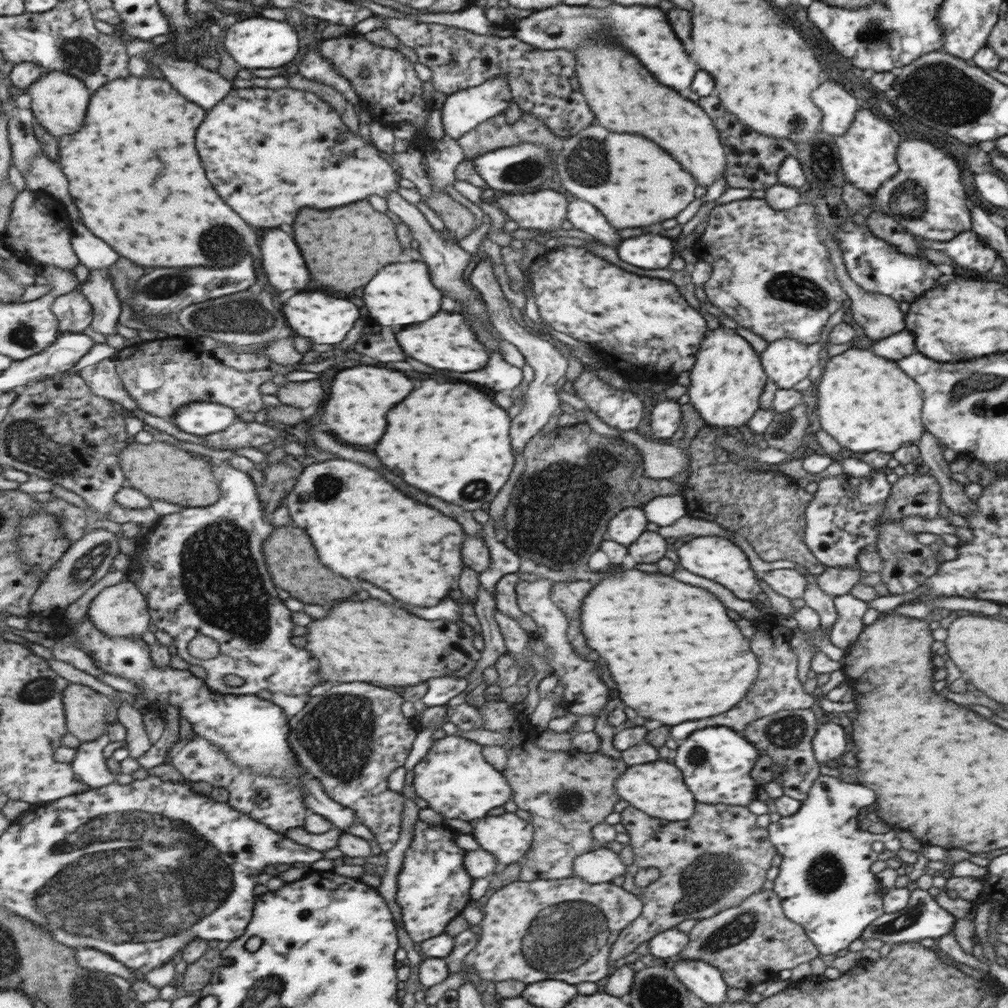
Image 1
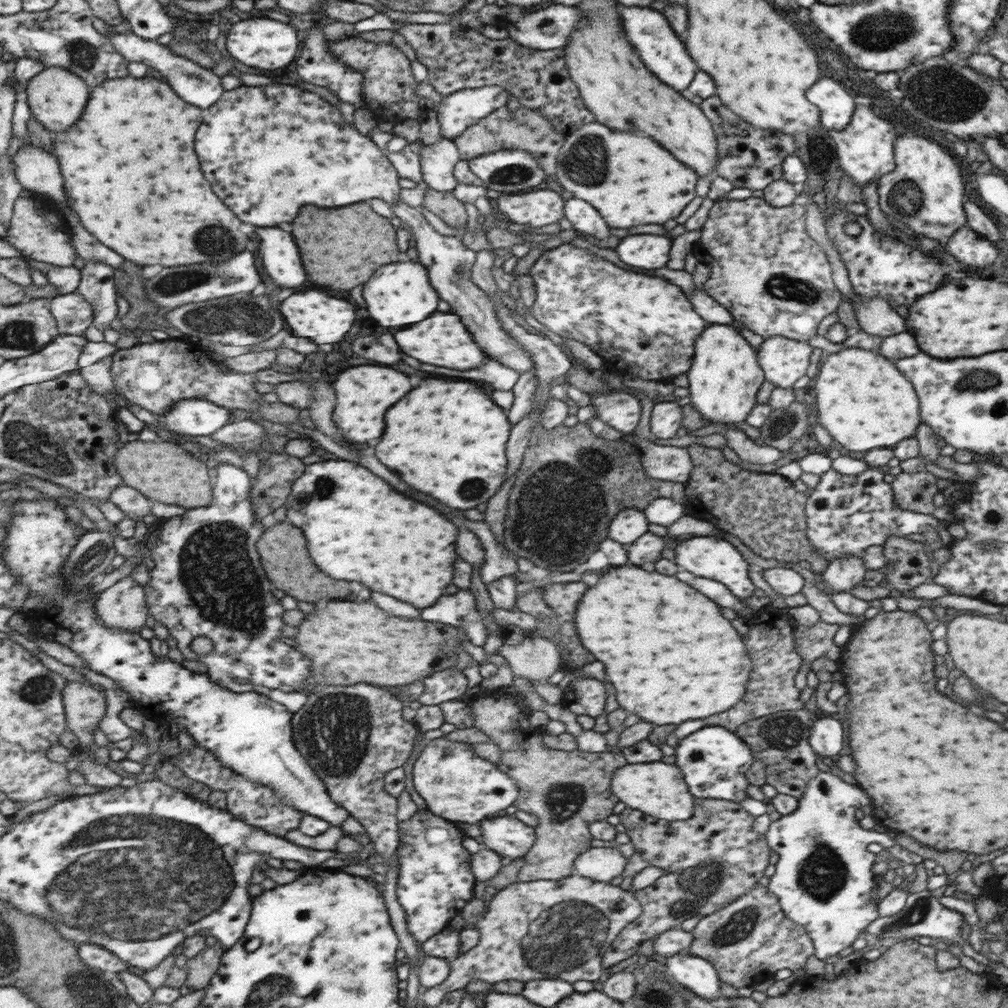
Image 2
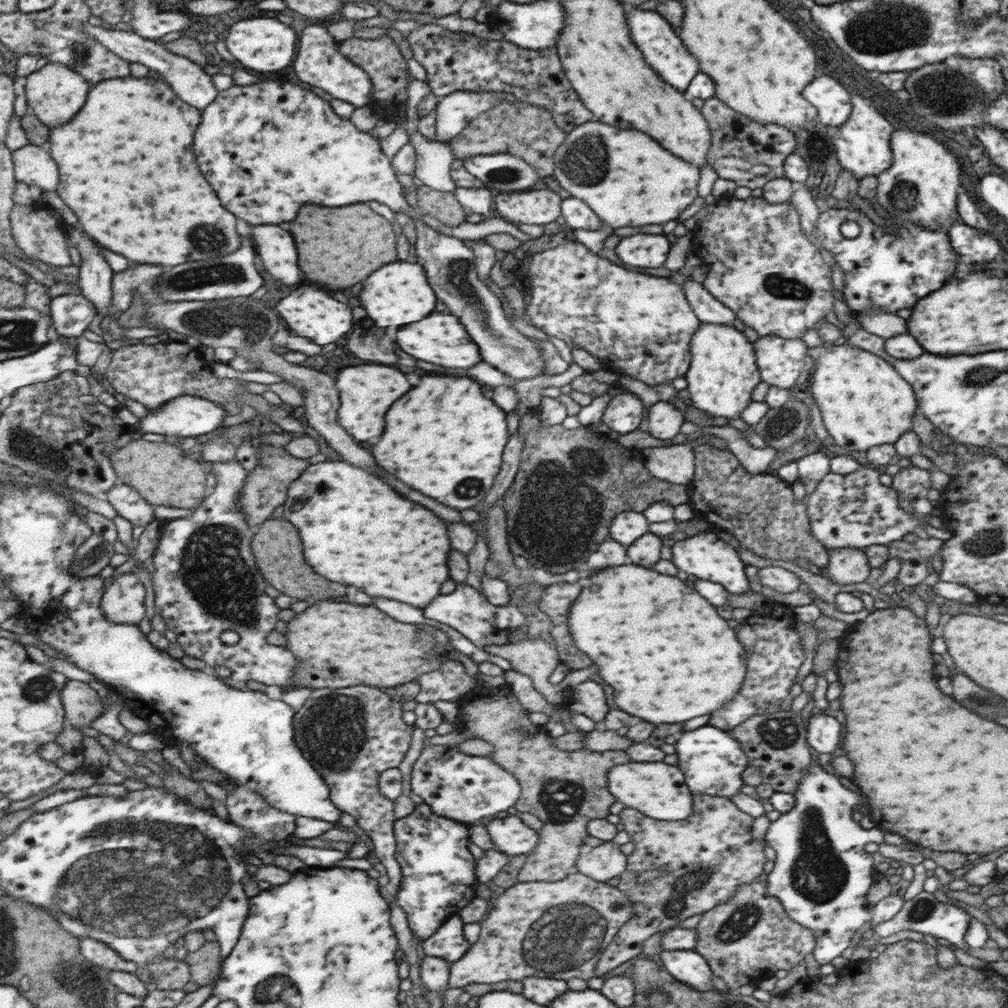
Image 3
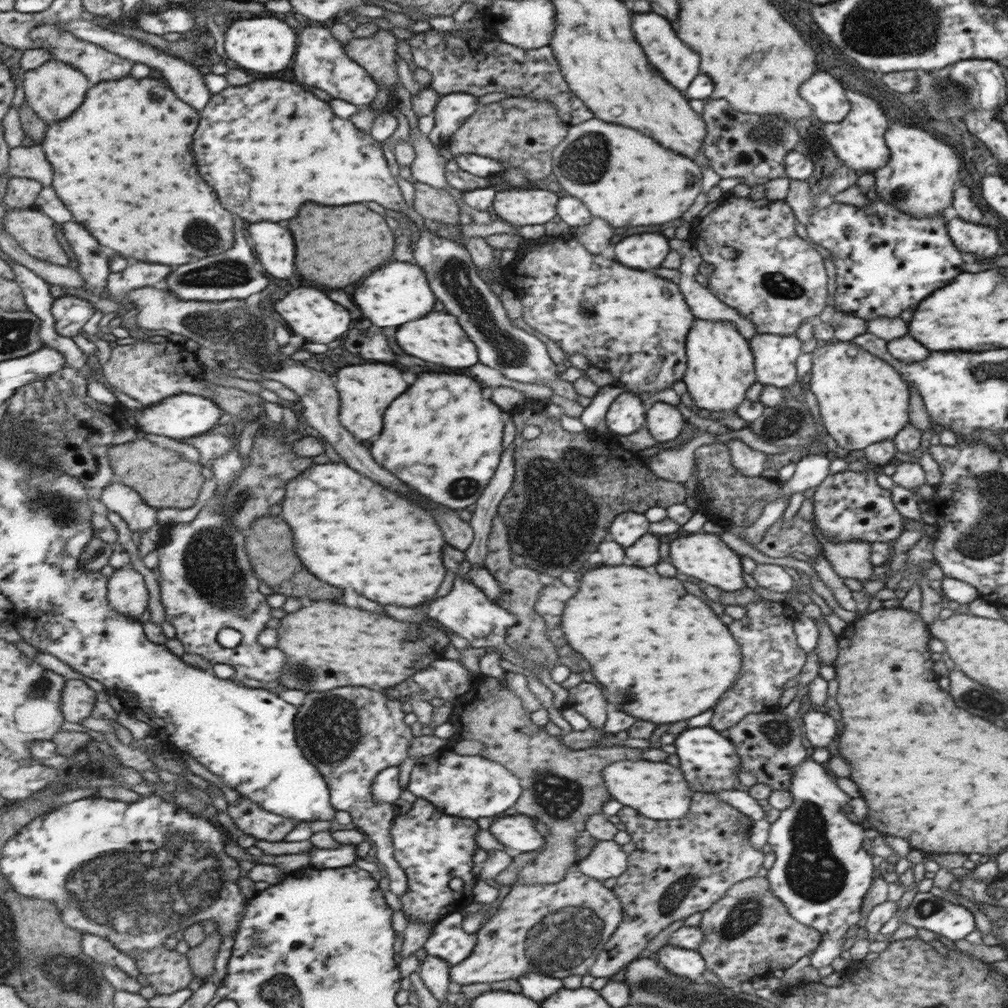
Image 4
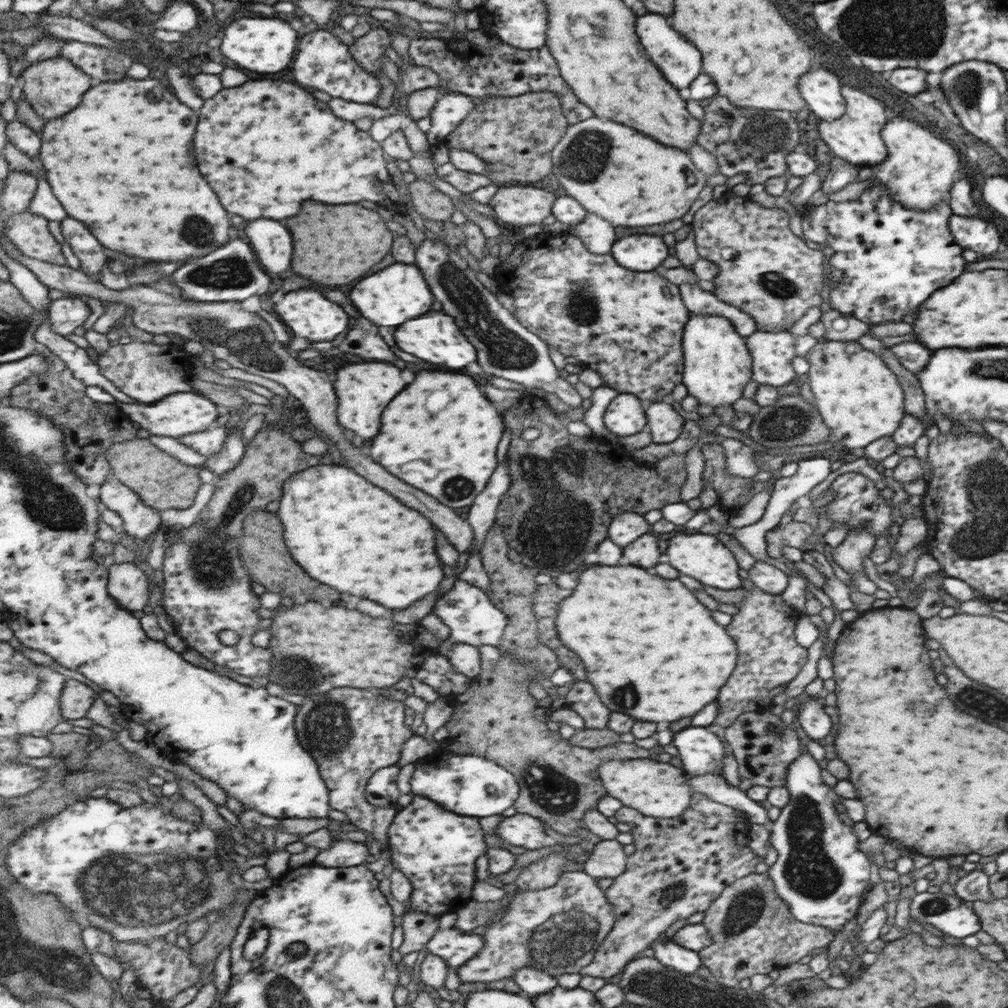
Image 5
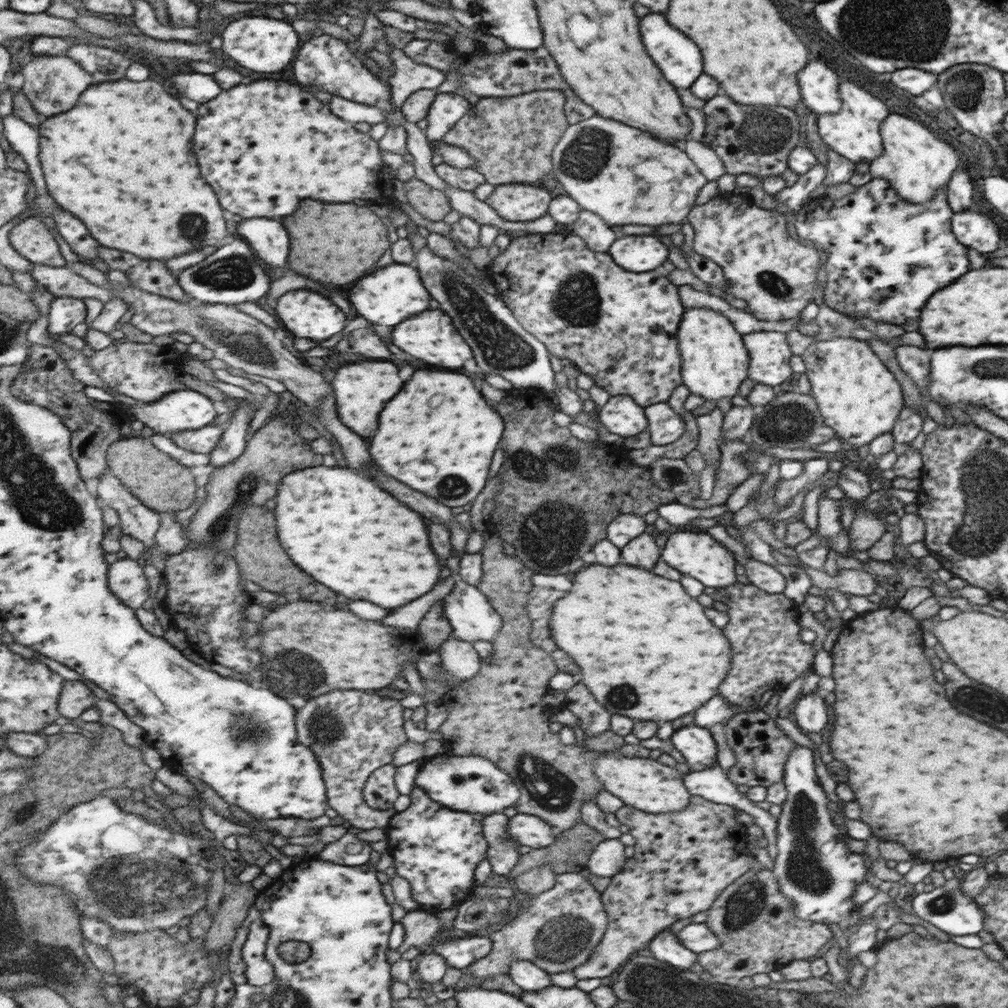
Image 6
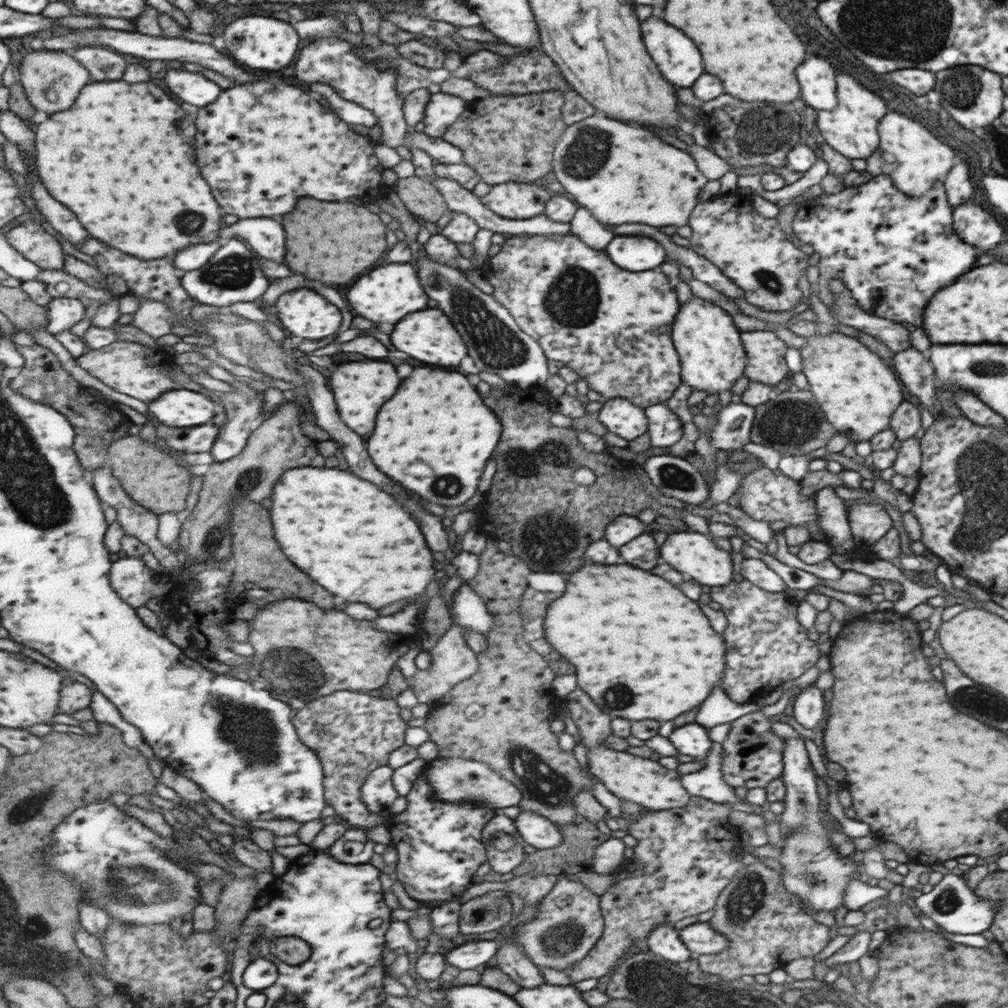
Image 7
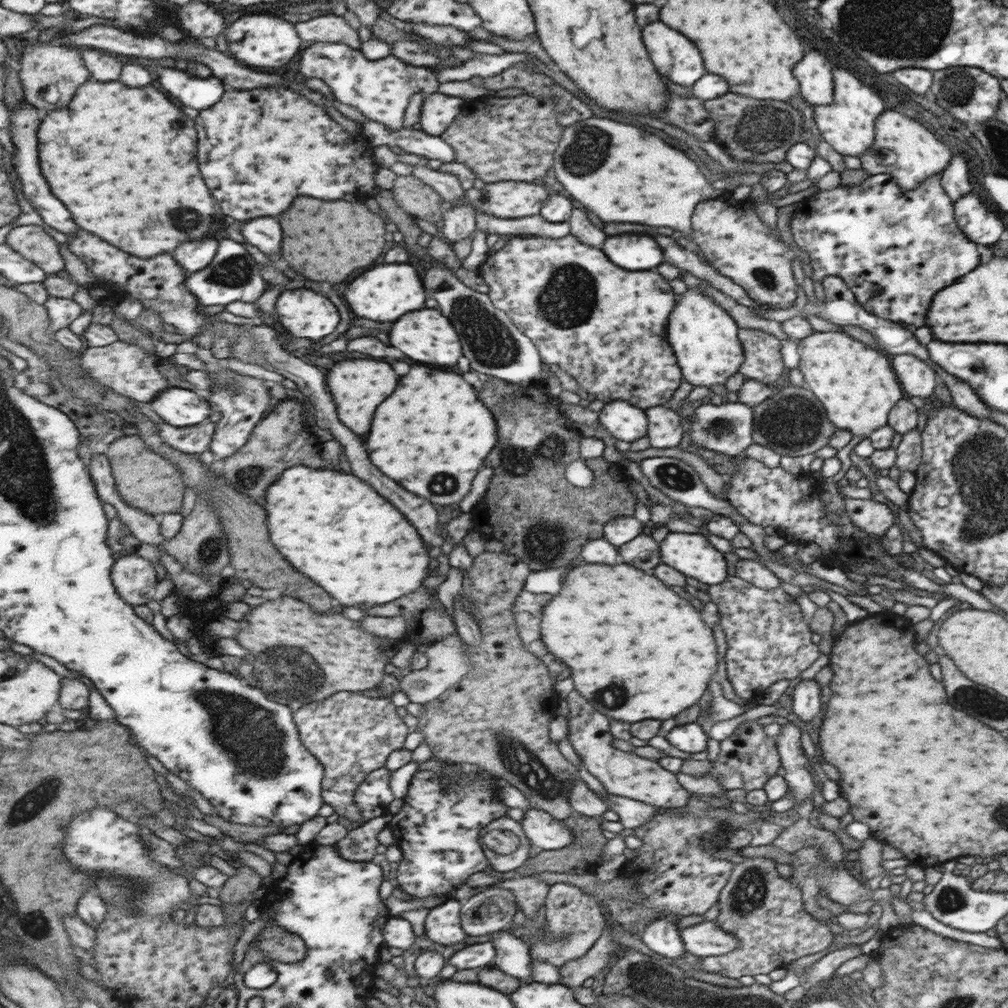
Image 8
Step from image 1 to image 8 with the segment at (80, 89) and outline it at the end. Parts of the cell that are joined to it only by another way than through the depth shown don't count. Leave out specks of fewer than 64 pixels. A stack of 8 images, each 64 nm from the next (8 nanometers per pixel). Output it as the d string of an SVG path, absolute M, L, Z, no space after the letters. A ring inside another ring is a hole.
M42 38L42 43L41 46L33 46L33 45L29 45L25 47L25 50L23 52L23 55L21 56L21 70L19 72L20 74L20 79L22 80L22 85L24 86L24 93L26 96L26 100L29 103L32 103L33 106L35 106L35 108L39 109L41 107L47 108L47 110L49 110L49 112L51 112L51 110L57 110L57 108L63 108L63 106L67 106L67 104L69 104L69 102L71 102L71 100L73 100L73 96L75 96L75 92L77 92L77 88L79 88L79 86L81 86L81 84L85 84L85 82L87 82L87 80L89 80L89 78L91 78L91 72L89 72L89 70L87 70L87 68L85 68L85 62L83 62L83 58L81 58L81 49L80 48L75 48L75 47L71 47L71 46L57 46L56 44L51 44L52 39L50 41L44 41L44 39ZM49 96L57 96L57 98L59 98L59 100L51 100L51 98L49 98ZM47 100L51 100L51 102L55 102L55 104L57 104L57 106L55 106L55 108L49 108L49 106L45 106L45 104L49 104L49 102L47 102Z

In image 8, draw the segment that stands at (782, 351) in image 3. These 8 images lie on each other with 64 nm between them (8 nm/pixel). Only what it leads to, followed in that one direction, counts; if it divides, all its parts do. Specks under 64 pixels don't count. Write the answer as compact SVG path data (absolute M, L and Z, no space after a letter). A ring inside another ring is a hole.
M740 328L739 337L743 347L744 362L738 372L745 378L769 385L783 372L779 340L757 329Z

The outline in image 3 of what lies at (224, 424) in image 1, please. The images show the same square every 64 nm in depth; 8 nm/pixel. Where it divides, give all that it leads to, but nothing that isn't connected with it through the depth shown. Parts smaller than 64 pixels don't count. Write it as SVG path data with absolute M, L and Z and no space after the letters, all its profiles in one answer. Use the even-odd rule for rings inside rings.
M185 395L174 398L172 401L160 406L159 409L152 410L139 420L138 428L141 433L153 432L153 434L162 434L167 436L201 436L209 434L217 428L223 426L223 418L229 412L221 404L193 395Z

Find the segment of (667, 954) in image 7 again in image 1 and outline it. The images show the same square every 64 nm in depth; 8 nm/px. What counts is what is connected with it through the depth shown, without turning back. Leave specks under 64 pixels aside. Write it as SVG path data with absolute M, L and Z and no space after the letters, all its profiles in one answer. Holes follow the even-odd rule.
M671 958L669 968L675 978L705 1006L717 1006L726 1001L727 986L720 971L709 963L693 959L675 962Z

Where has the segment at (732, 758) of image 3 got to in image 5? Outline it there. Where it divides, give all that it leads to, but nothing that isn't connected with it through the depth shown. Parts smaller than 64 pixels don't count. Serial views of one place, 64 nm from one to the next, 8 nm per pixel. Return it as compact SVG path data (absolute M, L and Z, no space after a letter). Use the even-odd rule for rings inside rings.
M685 728L673 734L673 746L679 752L685 774L697 776L705 773L721 775L723 744L717 735L705 728Z

